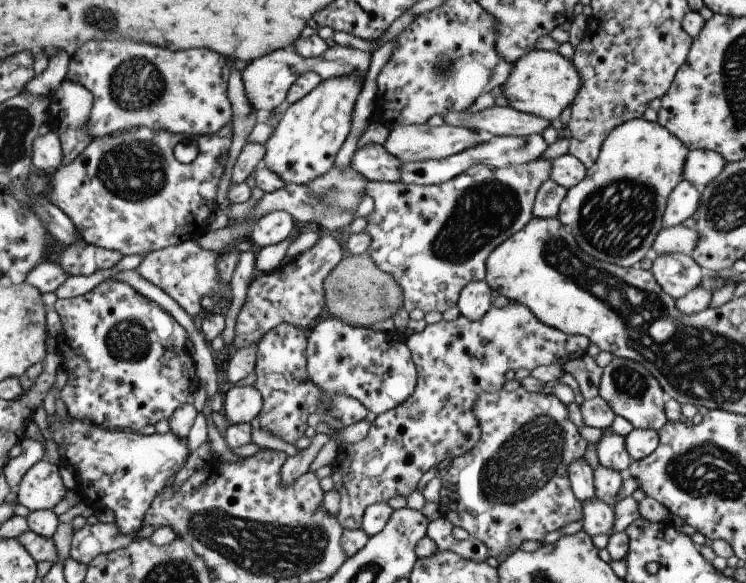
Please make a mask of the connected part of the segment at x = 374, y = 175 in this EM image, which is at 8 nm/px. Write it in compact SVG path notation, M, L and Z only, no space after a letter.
M366 144L362 149L357 149L353 153L353 156L351 156L350 164L368 181L397 183L400 180L400 160L391 156L381 145L378 144Z

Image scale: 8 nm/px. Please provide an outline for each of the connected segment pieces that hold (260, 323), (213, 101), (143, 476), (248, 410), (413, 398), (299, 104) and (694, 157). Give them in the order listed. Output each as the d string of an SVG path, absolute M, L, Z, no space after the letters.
M321 235L309 249L298 254L277 271L254 273L246 288L246 297L234 322L233 350L257 344L258 340L278 324L287 323L297 328L311 328L323 316L323 278L343 258L342 245L335 236Z
M89 40L83 42L83 46L77 46L73 55L68 58L67 72L65 72L65 79L75 81L82 84L94 96L94 102L90 110L90 119L87 121L86 129L92 134L92 140L122 130L127 130L133 127L147 127L155 130L166 130L176 135L210 135L217 132L224 124L230 122L232 117L231 105L227 98L226 84L229 77L230 64L227 59L219 54L208 50L207 48L188 49L185 51L169 51L167 48L160 48L157 46L149 46L139 44L137 40Z
M55 413L48 416L46 421L51 429L51 440L56 445L60 462L68 464L74 470L75 490L79 499L90 507L94 514L104 512L106 509L114 512L113 523L122 533L139 530L153 497L165 486L167 478L173 476L183 466L189 454L185 438L178 439L171 431L165 434L152 431L150 435L140 435L127 430L106 429L91 419L76 419L69 415L58 417Z
M252 385L233 386L225 393L221 413L225 416L227 425L249 423L258 415L262 405L259 391Z
M510 301L502 308L493 306L476 321L470 321L463 315L455 320L426 325L419 333L404 338L414 362L417 380L414 391L401 405L376 415L364 439L355 443L341 443L336 446L336 454L330 467L333 489L340 496L338 511L334 516L343 529L360 529L365 508L382 503L393 496L407 498L416 488L416 484L433 466L445 458L455 458L470 451L480 437L478 420L472 408L478 394L500 390L506 381L503 377L507 370L533 370L536 366L548 364L562 365L571 359L580 359L586 354L590 343L583 335L568 335L556 328L537 320L526 306Z
M339 76L319 81L319 84L302 99L291 103L269 139L264 143L263 162L285 184L306 185L311 179L327 172L334 164L334 158L346 139L350 129L351 111L361 90L364 78L359 76Z
M688 150L683 161L681 178L694 187L702 188L721 172L725 163L726 161L712 150Z

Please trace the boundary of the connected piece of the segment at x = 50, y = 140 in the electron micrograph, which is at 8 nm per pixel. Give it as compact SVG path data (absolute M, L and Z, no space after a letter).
M53 131L35 135L32 140L31 162L33 168L43 173L55 171L61 164L60 142Z

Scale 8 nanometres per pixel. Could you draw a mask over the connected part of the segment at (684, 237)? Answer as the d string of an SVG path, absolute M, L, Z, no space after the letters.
M681 225L662 227L652 242L651 250L655 251L657 255L683 253L690 256L697 239L698 234L695 230Z

